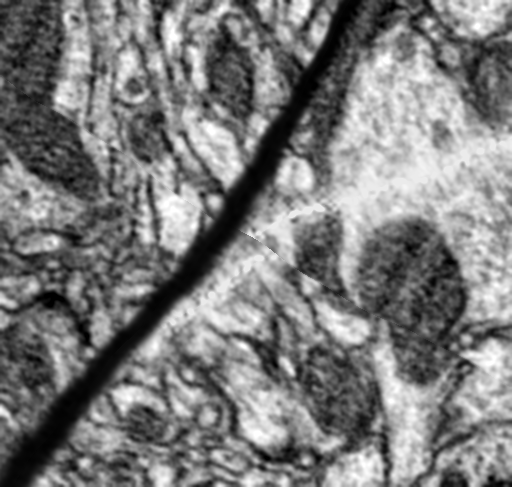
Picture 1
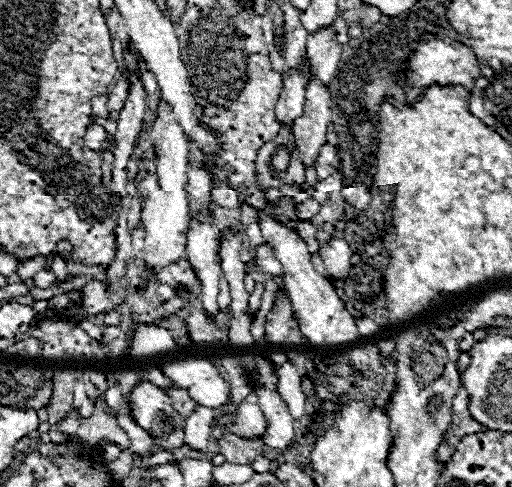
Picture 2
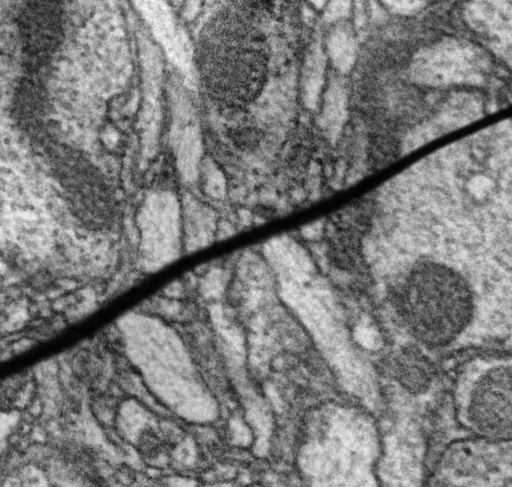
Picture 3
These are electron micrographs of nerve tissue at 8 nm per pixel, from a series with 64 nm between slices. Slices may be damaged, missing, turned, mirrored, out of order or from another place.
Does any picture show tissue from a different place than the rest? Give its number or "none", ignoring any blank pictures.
none

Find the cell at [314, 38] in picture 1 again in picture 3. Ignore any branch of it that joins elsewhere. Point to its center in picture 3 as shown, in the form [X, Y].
[340, 8]

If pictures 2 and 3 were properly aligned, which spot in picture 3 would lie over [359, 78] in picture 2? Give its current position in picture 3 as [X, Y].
[376, 80]

